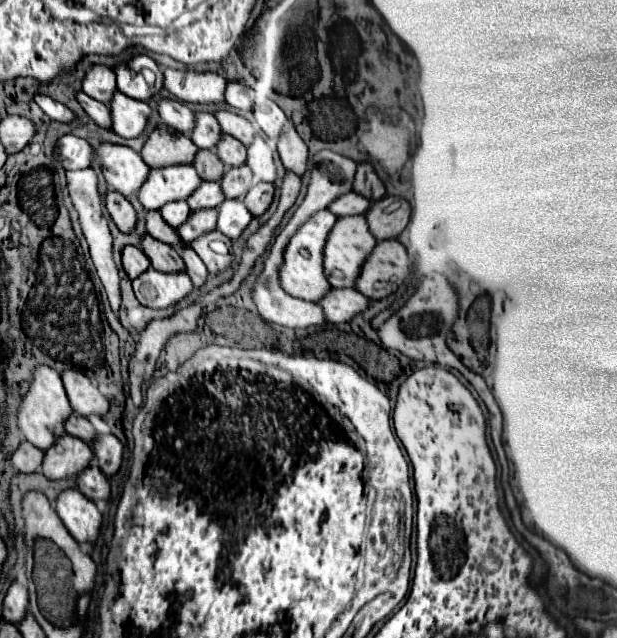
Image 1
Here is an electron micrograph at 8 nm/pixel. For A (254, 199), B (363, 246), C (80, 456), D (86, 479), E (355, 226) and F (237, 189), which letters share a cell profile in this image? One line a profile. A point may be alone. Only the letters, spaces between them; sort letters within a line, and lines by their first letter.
A
B E
C
D
F

